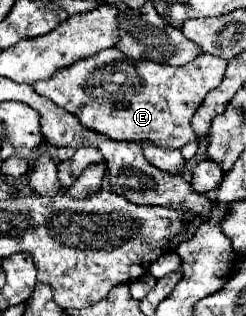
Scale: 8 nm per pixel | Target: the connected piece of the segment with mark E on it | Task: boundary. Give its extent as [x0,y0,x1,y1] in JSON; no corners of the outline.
[32,48,226,148]

